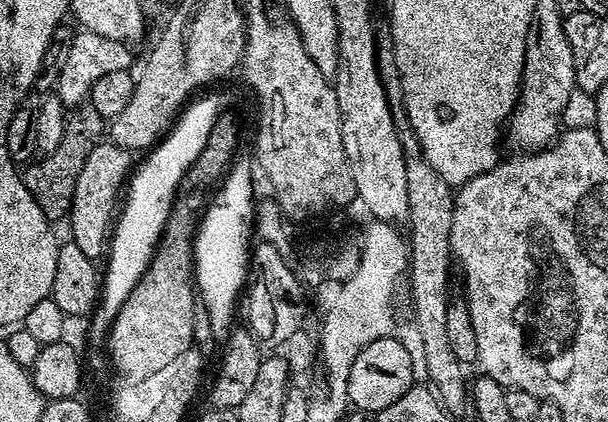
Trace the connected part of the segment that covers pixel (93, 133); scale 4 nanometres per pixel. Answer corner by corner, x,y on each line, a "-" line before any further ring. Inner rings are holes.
91,102
75,105
67,113
58,150
29,163
23,169
24,184
30,190
34,202
38,202
38,210
42,210
42,214
48,217
49,221
57,222
56,220
62,219
63,216
65,219
71,213
72,195
74,186
78,186
78,174
82,174
82,166
86,166
86,158
90,158
90,150
101,144
105,136
106,122
98,114
98,110
94,110

